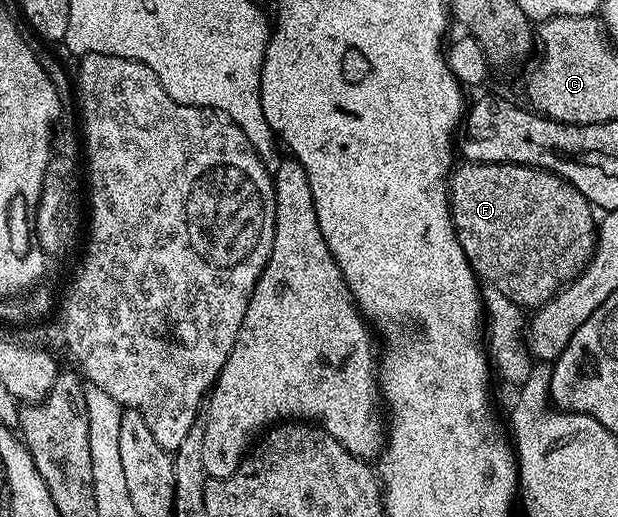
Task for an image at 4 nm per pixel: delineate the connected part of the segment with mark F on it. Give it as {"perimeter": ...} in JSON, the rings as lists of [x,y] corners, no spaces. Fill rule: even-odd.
{"perimeter":[[[465,161],[454,166],[447,180],[447,190],[453,228],[478,280],[486,284],[489,282],[496,294],[515,301],[522,309],[542,307],[562,287],[572,283],[593,256],[598,225],[595,215],[593,219],[594,208],[585,200],[583,193],[579,193],[579,189],[552,171],[528,167],[522,163]]]}

